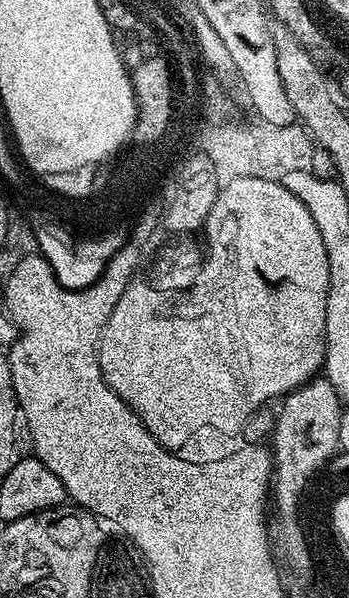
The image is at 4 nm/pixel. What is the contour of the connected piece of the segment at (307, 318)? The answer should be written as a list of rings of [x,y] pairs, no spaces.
[[[237,177],[234,181],[219,187],[218,196],[215,198],[215,204],[208,214],[204,232],[206,232],[206,244],[204,243],[203,259],[204,265],[209,269],[215,269],[218,266],[222,269],[224,275],[230,282],[231,297],[233,303],[230,312],[220,312],[220,320],[198,320],[190,324],[178,324],[178,318],[166,316],[164,314],[164,298],[154,298],[154,292],[141,284],[141,282],[131,282],[126,292],[116,302],[115,309],[112,310],[111,318],[122,318],[126,322],[136,322],[140,328],[146,332],[156,332],[160,336],[160,348],[168,348],[168,384],[152,384],[148,388],[142,388],[138,392],[130,392],[129,407],[138,415],[140,422],[160,442],[165,448],[184,448],[187,447],[188,440],[196,432],[202,432],[205,428],[215,428],[218,432],[236,432],[241,433],[246,427],[246,421],[251,415],[263,406],[269,405],[269,400],[277,401],[279,398],[288,395],[292,390],[296,390],[307,380],[317,377],[323,371],[324,361],[326,359],[326,299],[328,298],[328,286],[330,285],[330,275],[328,274],[328,254],[324,250],[324,238],[320,238],[320,230],[316,230],[316,222],[312,222],[312,214],[279,181],[266,181],[264,178]]]

